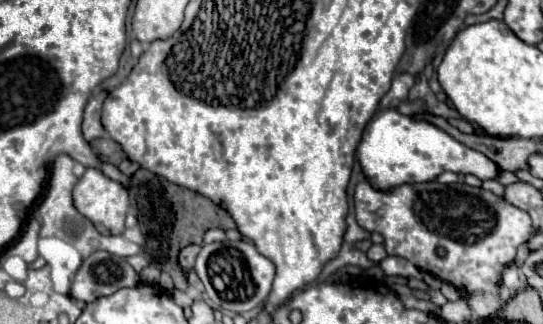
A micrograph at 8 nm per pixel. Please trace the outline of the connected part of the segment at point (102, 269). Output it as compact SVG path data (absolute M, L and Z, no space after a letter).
M95 251L81 263L71 285L71 297L91 303L103 295L113 295L123 287L137 285L139 275L123 257L107 251Z

